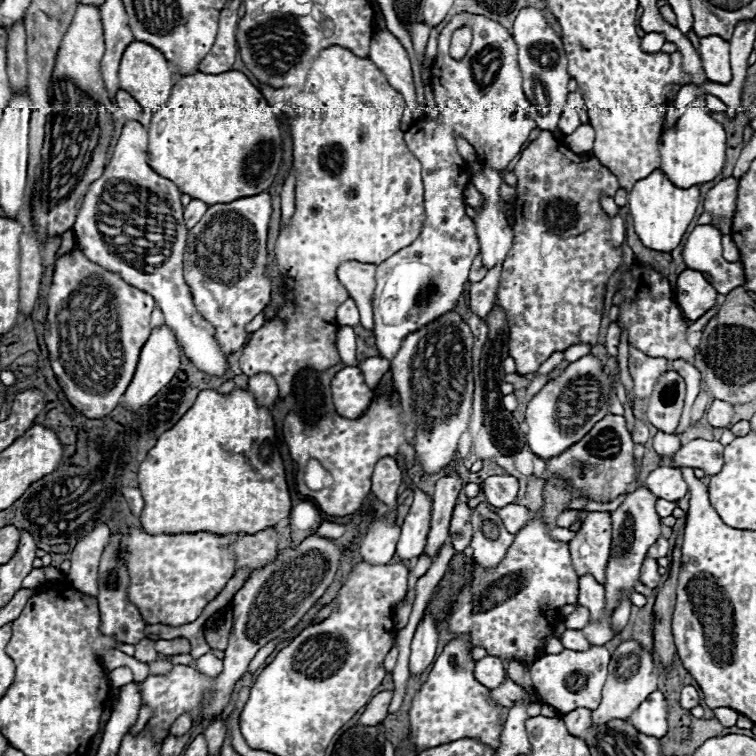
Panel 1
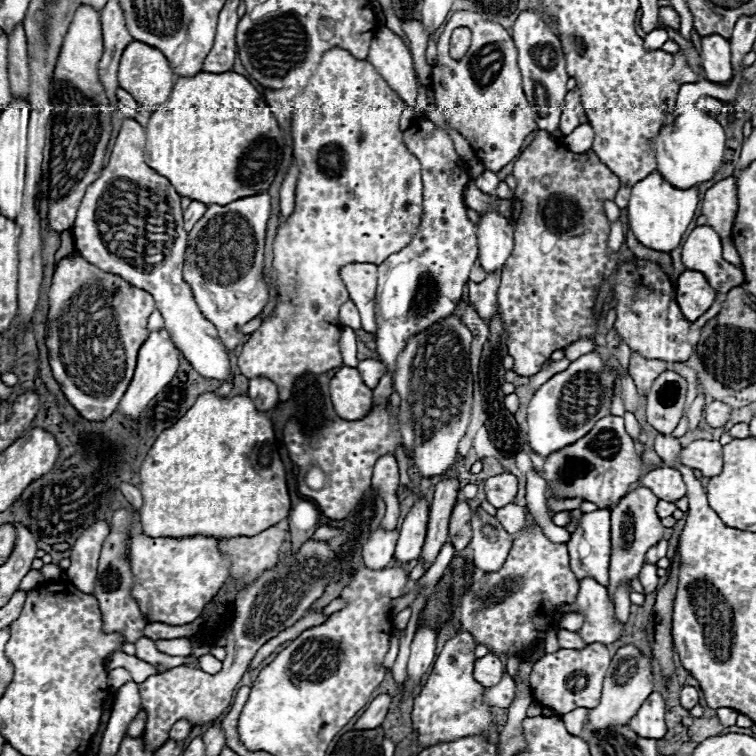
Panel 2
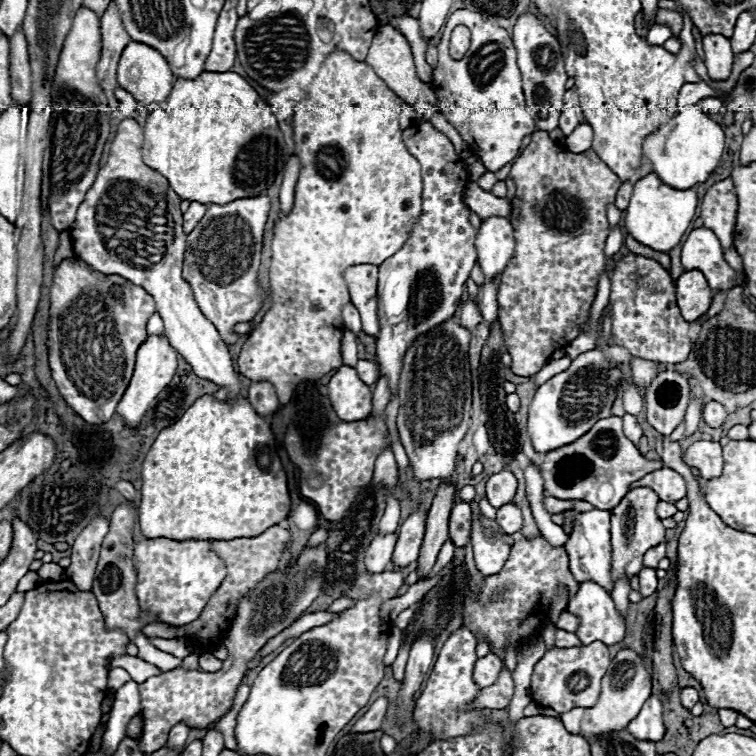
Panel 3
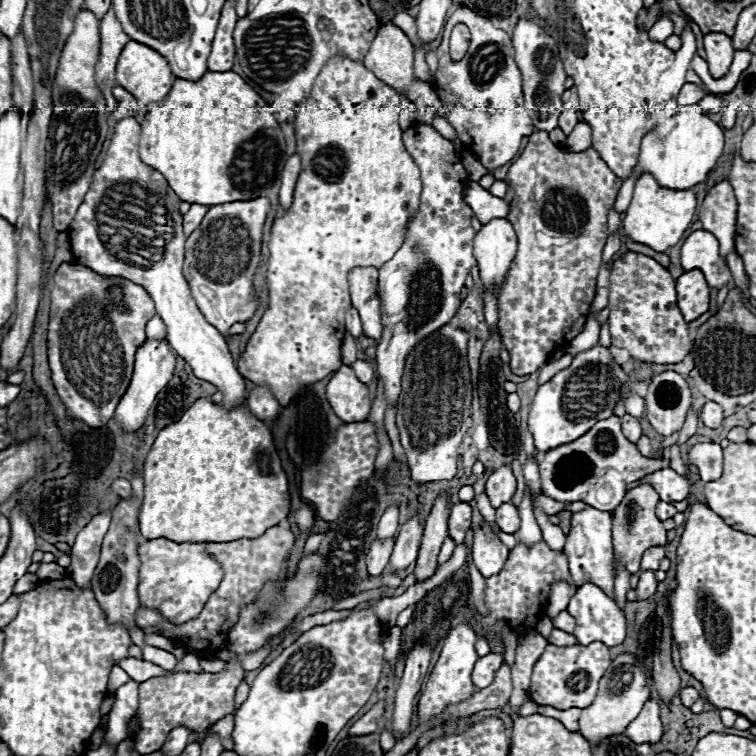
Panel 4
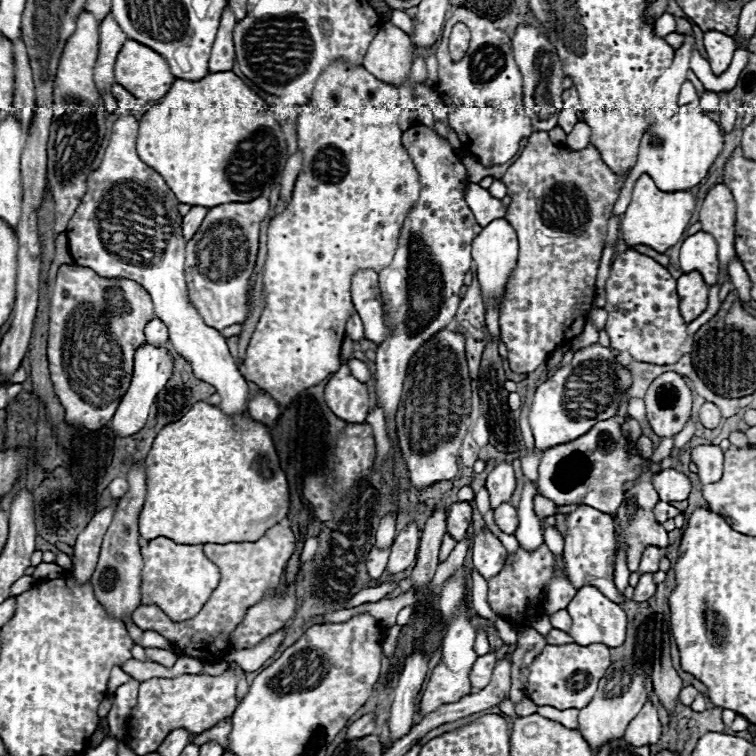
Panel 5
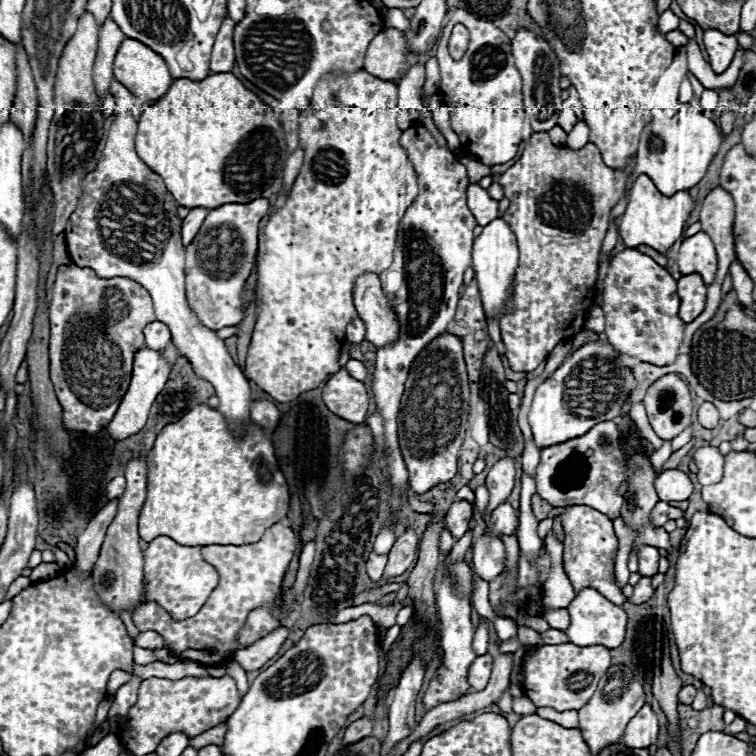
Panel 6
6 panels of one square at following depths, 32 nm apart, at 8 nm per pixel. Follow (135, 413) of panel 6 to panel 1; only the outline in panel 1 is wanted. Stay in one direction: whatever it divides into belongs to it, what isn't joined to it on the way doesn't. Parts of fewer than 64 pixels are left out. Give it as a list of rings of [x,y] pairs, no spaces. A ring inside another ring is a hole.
[[[166,324],[160,326],[160,328],[154,328],[148,342],[144,344],[142,352],[140,352],[140,362],[138,362],[138,368],[136,368],[136,374],[134,374],[134,380],[130,382],[126,394],[124,394],[124,402],[126,402],[126,408],[130,408],[132,412],[140,410],[144,404],[148,404],[148,400],[160,392],[160,388],[164,384],[168,384],[174,374],[178,372],[178,366],[180,366],[180,346],[178,346],[178,340],[176,340],[176,334],[172,332],[172,328],[168,328]]]

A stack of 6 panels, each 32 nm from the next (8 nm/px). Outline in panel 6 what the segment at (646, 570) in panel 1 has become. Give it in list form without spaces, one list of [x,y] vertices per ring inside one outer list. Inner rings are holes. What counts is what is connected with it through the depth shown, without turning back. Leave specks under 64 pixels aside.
[[[642,576],[640,582],[634,586],[634,594],[632,594],[632,598],[628,598],[628,600],[630,600],[632,604],[642,604],[642,602],[646,602],[652,594],[654,594],[652,578],[650,578],[650,576]]]

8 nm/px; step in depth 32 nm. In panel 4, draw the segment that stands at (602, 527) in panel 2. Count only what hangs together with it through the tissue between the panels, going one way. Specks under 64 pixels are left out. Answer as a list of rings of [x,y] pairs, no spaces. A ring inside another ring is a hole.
[[[588,508],[576,512],[570,522],[570,532],[566,536],[564,554],[568,556],[570,574],[576,586],[592,582],[600,586],[610,598],[614,598],[614,550],[612,550],[612,514]]]

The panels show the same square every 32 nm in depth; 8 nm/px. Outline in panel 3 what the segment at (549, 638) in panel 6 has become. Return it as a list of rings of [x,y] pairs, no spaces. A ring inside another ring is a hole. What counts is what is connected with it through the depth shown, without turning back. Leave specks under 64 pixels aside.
[[[556,630],[556,646],[558,648],[572,648],[572,646],[582,646],[582,644],[580,644],[580,638],[574,632]]]

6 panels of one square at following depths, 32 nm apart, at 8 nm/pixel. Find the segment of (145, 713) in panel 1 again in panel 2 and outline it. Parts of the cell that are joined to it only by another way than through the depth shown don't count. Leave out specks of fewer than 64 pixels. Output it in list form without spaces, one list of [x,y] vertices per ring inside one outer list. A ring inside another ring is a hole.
[[[142,709],[136,718],[134,718],[134,722],[130,724],[130,728],[128,728],[128,734],[130,736],[140,736],[142,732],[144,732],[144,724],[146,724],[146,718],[148,718],[148,714],[144,709]]]

